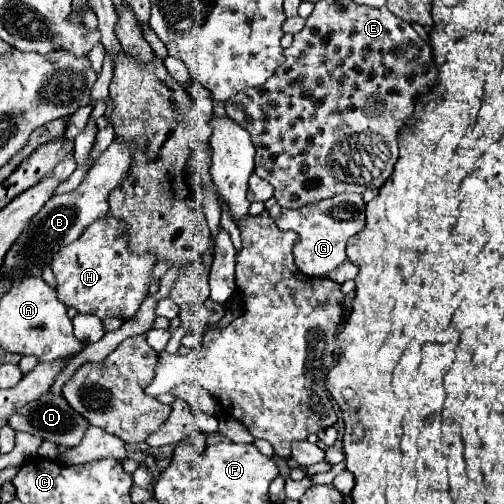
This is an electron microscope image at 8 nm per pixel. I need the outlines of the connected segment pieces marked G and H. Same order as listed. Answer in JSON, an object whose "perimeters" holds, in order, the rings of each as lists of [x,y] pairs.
{"perimeters":[[[[344,192],[302,208],[282,208],[280,216],[276,218],[276,226],[280,230],[292,230],[298,234],[292,250],[298,270],[310,278],[322,278],[346,260],[346,242],[350,236],[360,232],[360,228],[364,228],[364,212],[366,202],[362,196]]],[[[104,216],[84,230],[80,240],[64,246],[52,260],[52,272],[58,282],[58,298],[76,308],[82,314],[94,314],[98,318],[132,318],[148,296],[150,272],[156,264],[152,254],[136,256],[128,252],[128,240],[120,236],[122,224],[116,224],[112,216]]]]}

